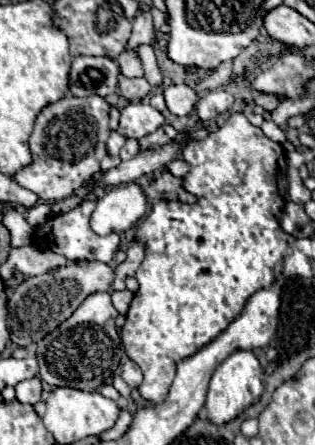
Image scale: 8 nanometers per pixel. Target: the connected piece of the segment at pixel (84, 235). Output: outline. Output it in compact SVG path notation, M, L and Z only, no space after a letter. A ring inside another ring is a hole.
M83 199L75 209L67 211L67 213L53 215L43 225L43 229L33 233L33 243L37 247L45 247L45 249L49 249L53 253L65 255L67 259L95 259L95 261L109 263L113 259L117 247L119 247L119 235L115 235L115 233L111 233L111 235L97 235L91 229L89 219L91 219L91 213L95 211L95 205L97 205L95 199Z

